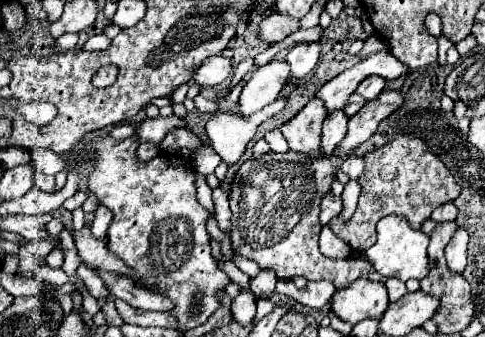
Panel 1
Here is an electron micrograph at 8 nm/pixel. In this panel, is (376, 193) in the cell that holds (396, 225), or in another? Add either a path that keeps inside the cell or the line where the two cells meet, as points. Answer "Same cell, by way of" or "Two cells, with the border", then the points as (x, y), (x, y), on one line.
Two cells, with the border (361, 253), (375, 244), (376, 226), (383, 217), (402, 215), (407, 219), (412, 228), (421, 230)

